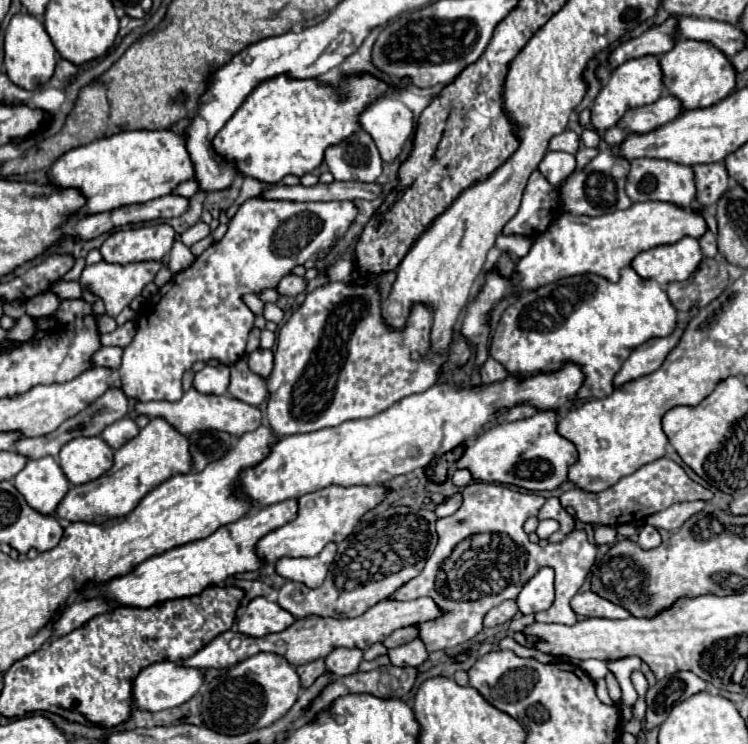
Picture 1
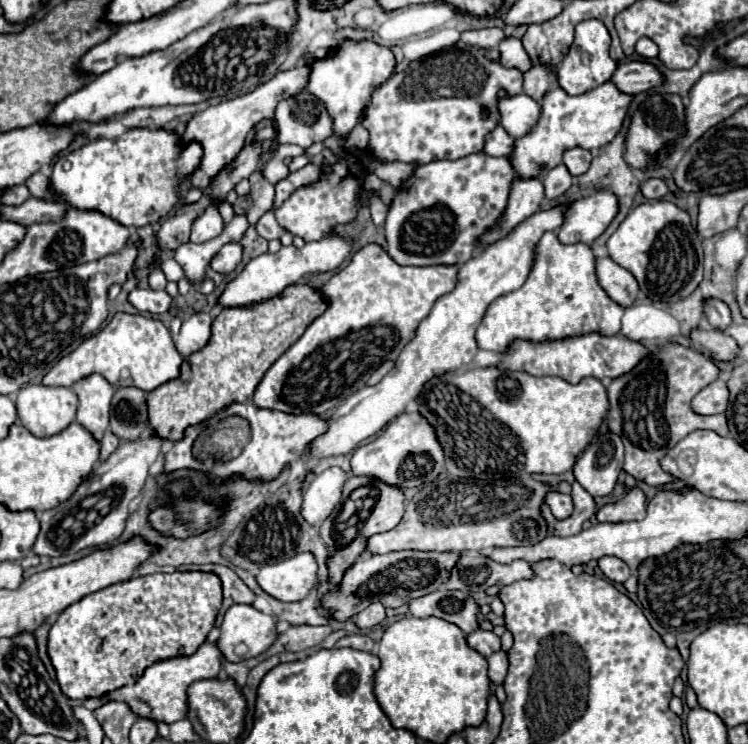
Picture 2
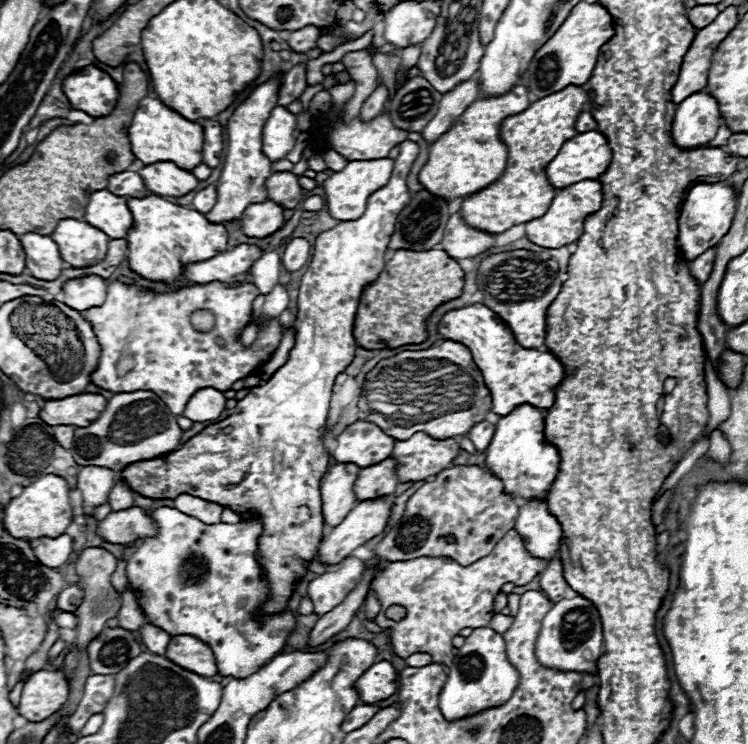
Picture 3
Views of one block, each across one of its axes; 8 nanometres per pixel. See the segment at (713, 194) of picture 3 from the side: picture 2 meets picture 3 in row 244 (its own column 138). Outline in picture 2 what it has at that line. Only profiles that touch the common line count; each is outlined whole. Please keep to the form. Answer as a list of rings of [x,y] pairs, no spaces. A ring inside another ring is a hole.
[[[204,642],[192,656],[176,656],[176,658],[168,658],[164,662],[154,662],[150,668],[146,668],[146,672],[132,686],[122,686],[110,694],[88,700],[88,708],[96,710],[106,702],[122,700],[140,718],[150,718],[154,722],[166,722],[166,724],[184,720],[186,710],[188,710],[188,698],[186,698],[188,686],[200,678],[216,678],[220,672],[220,666],[222,666],[222,658],[224,656],[222,656],[220,648],[216,646],[216,642]]]

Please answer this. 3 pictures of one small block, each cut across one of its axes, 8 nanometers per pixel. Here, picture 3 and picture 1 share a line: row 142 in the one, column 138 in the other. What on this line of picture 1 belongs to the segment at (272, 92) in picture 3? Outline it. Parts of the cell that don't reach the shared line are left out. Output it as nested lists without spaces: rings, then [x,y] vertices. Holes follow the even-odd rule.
[[[150,224],[140,228],[124,228],[112,232],[100,246],[104,262],[130,264],[130,262],[162,262],[172,244],[176,232],[168,224]]]

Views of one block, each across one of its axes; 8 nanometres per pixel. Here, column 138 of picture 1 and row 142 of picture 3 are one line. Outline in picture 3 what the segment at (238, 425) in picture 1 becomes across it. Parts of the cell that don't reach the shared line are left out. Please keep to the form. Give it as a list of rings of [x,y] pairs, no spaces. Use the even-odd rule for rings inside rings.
[[[404,140],[400,144],[400,154],[394,158],[392,178],[386,186],[376,190],[368,202],[366,212],[352,222],[340,222],[334,228],[322,232],[314,244],[314,256],[308,264],[308,270],[300,282],[298,294],[298,314],[296,314],[296,346],[290,350],[288,362],[274,372],[274,376],[262,384],[252,388],[246,398],[238,402],[234,414],[204,428],[200,434],[190,438],[180,450],[154,458],[140,460],[124,470],[120,470],[120,480],[128,484],[128,488],[146,498],[176,498],[180,494],[200,496],[210,502],[218,502],[220,506],[230,508],[238,516],[252,512],[258,514],[264,530],[258,544],[258,562],[266,572],[266,582],[270,588],[270,600],[264,602],[258,614],[280,614],[286,610],[294,586],[308,572],[308,562],[314,558],[318,544],[324,536],[324,520],[322,520],[322,502],[320,502],[320,480],[328,470],[330,452],[324,446],[324,422],[330,410],[332,386],[334,380],[344,368],[354,360],[354,350],[358,342],[354,338],[354,320],[358,312],[358,302],[364,286],[378,278],[380,270],[386,262],[386,250],[390,238],[394,234],[394,224],[410,202],[408,192],[408,172],[418,158],[418,144]]]

